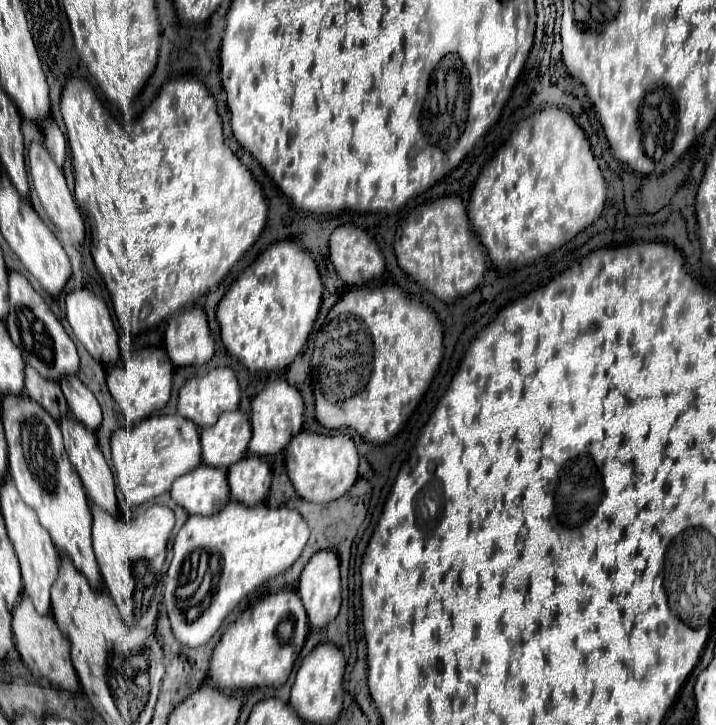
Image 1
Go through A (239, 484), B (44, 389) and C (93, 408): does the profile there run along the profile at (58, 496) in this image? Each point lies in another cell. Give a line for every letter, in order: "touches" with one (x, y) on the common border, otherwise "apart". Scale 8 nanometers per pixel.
A: apart
B: touches (42, 408)
C: apart

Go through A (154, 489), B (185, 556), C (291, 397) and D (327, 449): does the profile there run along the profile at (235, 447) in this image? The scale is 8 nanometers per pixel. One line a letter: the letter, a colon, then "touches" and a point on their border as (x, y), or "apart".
A: touches (200, 445)
B: apart
C: touches (251, 434)
D: apart

